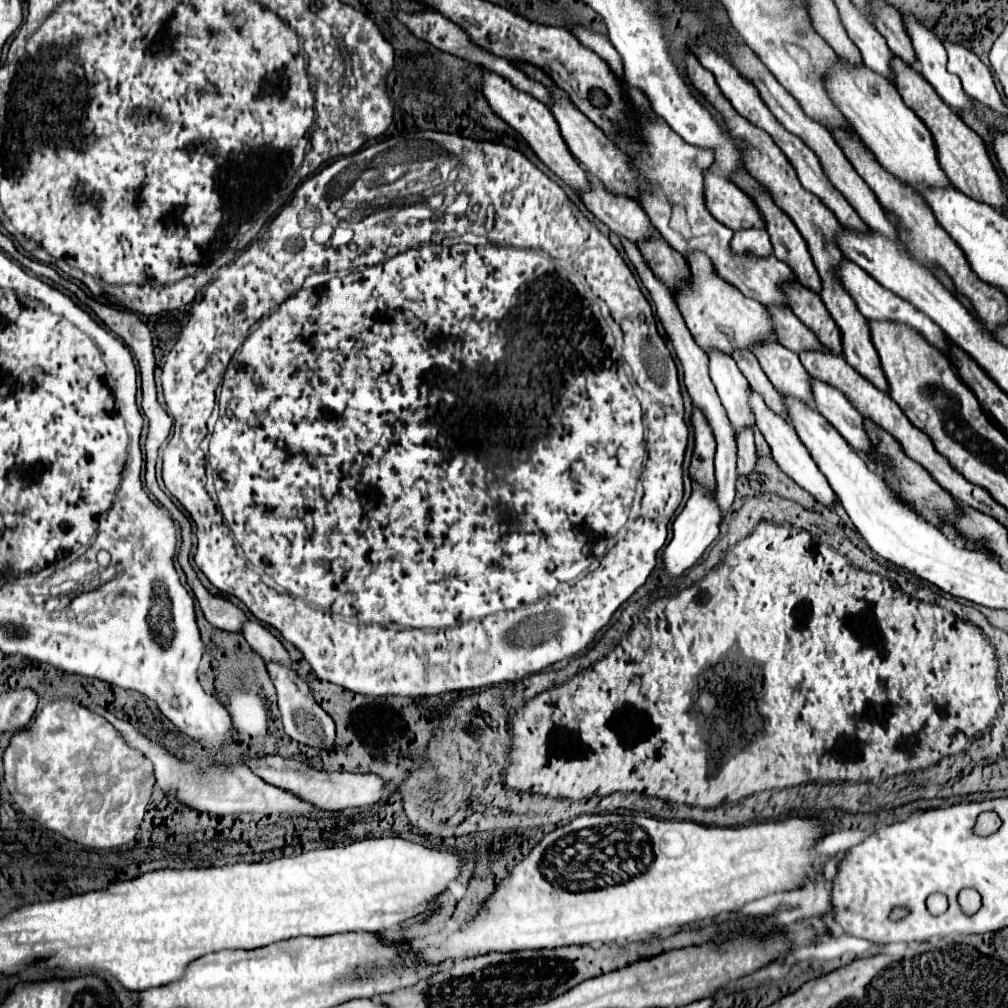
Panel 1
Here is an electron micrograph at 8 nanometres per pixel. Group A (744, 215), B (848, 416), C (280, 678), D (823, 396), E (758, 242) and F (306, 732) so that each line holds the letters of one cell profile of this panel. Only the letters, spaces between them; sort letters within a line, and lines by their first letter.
A
B D
C F
E

